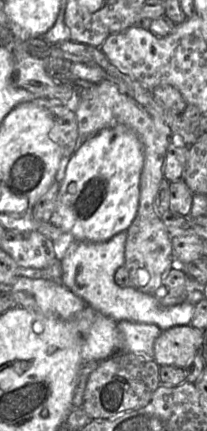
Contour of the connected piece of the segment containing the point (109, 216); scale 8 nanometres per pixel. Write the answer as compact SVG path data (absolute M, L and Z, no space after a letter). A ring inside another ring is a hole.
M124 125L100 130L72 155L50 222L76 241L104 242L127 231L139 208L143 165L143 147L133 130Z

